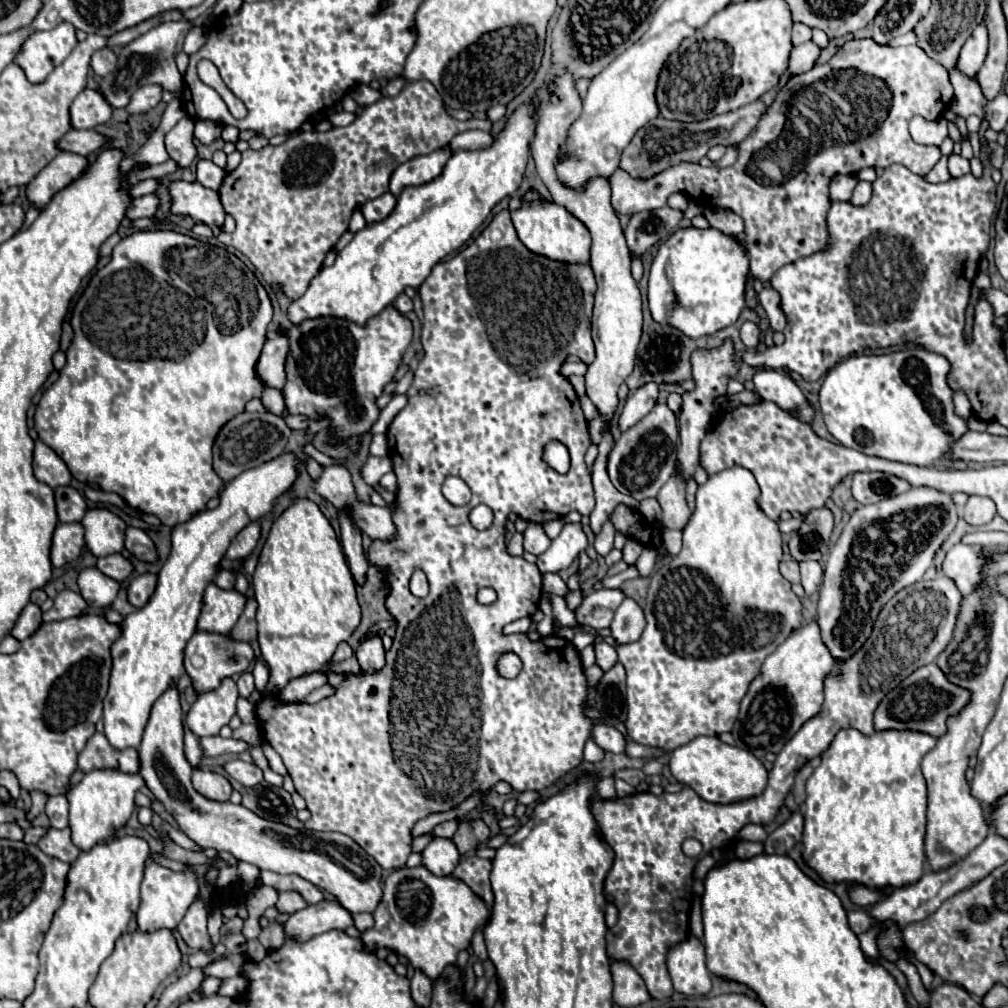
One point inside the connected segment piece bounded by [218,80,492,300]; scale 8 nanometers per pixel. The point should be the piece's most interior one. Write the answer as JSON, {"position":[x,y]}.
{"position":[291,203]}

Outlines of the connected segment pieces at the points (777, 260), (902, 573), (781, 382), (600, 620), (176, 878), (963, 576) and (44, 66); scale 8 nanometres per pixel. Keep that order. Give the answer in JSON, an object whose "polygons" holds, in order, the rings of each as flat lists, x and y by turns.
{"polygons":[[[874,40,846,42,840,52,826,64,818,64,812,72,792,78,776,98,776,104,762,116,756,132,738,144,738,160,728,168,678,164,664,172,642,180,632,178,624,170,616,170,608,182,612,188,612,208,618,214,632,216,642,210,656,210,666,206,666,200,674,192,682,192,698,204,732,210,744,220,746,248,750,256,750,270,754,278,768,282,770,276,784,264,796,262,802,256,822,252,830,244,826,214,830,208,828,184,836,174,856,174,862,168,888,168,890,164,902,164,918,176,928,174,940,160,940,148,916,144,908,132,912,116,920,114,926,120,938,120,952,102,952,84,948,72,928,58,918,46,890,48,880,46]],[[910,488,908,492,894,496,892,500,882,500,880,504,860,506,846,522,840,538,830,550,830,558,824,568,824,584,818,600,816,622,820,626,820,636,824,646,830,650,836,662,844,662,854,656,872,634,872,626,884,608,884,604,902,588,918,582,924,572,932,566,934,552,942,546,946,536,954,530,958,520,956,506,950,496,936,492,934,488]],[[758,370,754,374,752,382,754,382,758,394,764,400,776,402,784,410,796,410,800,420,812,422,814,412,808,406,804,394,800,392,800,388,794,384,792,378,788,378,786,374,776,372,776,370]],[[604,588,596,590,582,600,580,608,576,610,576,620,580,624,592,626,594,630,608,628,622,600,624,600,624,594,620,590,604,590]],[[152,864,152,866,146,866,140,892,142,892,142,904,140,904,138,916,136,916,140,932,156,932,160,928,170,928,172,930,184,918,192,900,198,896,200,878,192,870,172,872,164,866]],[[960,542,946,552,946,558,942,562,942,574,958,586,962,596,968,596,986,584,984,566,990,560,992,556,982,554,980,548]],[[62,22,52,30,30,34,30,38,26,38,16,52,14,64,24,70,28,82,40,84,70,56,76,44,76,28,68,22]]]}

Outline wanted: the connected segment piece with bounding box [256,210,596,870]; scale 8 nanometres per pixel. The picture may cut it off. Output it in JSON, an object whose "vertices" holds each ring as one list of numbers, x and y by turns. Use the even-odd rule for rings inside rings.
{"vertices":[[504,210,494,216,494,220,482,230,482,234,466,246,462,252,458,252,452,260,440,262,432,268,430,276,422,282,420,286,420,300,422,300,422,310,424,310,424,324,422,324,422,348,424,356,414,370,414,380,412,386,408,388,408,404,396,414,392,424,388,426,388,456,394,466,394,474,398,478,396,484,396,508,392,512,392,522,396,526,394,538,392,540,372,540,368,548,368,560,372,566,380,568,384,572,384,582,388,586,388,596,386,596,386,608,394,612,396,620,396,636,390,652,386,654,386,666,372,676,344,676,344,674,328,674,328,682,336,688,336,694,330,698,324,698,312,706,308,704,280,704,278,700,260,700,256,704,256,716,260,718,260,730,264,734,264,740,272,744,272,748,280,754,288,774,294,780,296,792,306,800,306,808,310,810,310,820,304,822,306,830,312,832,340,832,350,836,360,848,364,848,366,854,370,854,384,870,398,870,406,864,410,856,410,830,412,826,438,812,448,812,458,808,464,800,468,800,474,792,488,794,498,780,508,782,516,792,524,790,544,790,556,784,562,776,572,772,582,764,582,750,586,740,590,738,592,724,594,720,586,716,586,708,594,708,594,698,596,698,596,686,590,686,584,666,580,660,578,650,574,648,572,642,556,636,540,638,532,641,526,634,514,634,514,636,504,636,502,628,518,618,532,616,538,608,540,594,542,594,542,574,536,568,536,564,526,562,524,558,510,556,504,546,504,532,506,532,506,518,510,512,534,512,538,514,538,524,564,518,568,512,578,510,580,514,590,514,594,508,594,490,591,482,591,476,586,470,584,456,588,448,592,446,588,422,582,414,580,400,570,384,570,380,560,372,564,360,570,354,580,354,582,360,594,360,594,344,590,338,590,318,592,318,592,302,594,302,594,292,596,292,596,282,592,276,590,266,578,266,578,264,560,264,554,260,548,260,544,256,536,256,524,248,520,238,516,236,516,230,510,220,510,212],[486,326,494,326,494,348,490,342,490,336,486,332],[420,390,430,390,432,394,422,396],[558,440,562,442,568,452,570,452,570,472,566,476,558,474,544,462,544,448,548,442],[446,476,460,476,466,480,468,488,472,490,472,500,466,506,452,506,444,496,442,496,442,482],[486,504,494,512,494,522,488,530,476,530,468,522,468,512,478,506],[420,568,430,584,430,592,426,598,416,598,408,590,408,582,412,572],[490,586,496,590,498,598,490,606,482,606,476,602,476,590],[502,652,516,652,522,658,524,670,514,678,514,680,504,680,496,672,496,658]]}

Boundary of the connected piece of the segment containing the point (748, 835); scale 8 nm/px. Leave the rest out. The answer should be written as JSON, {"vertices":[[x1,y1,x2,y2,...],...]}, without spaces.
{"vertices":[[747,824,738,833,738,841,764,842,768,834,765,829,756,824]]}

